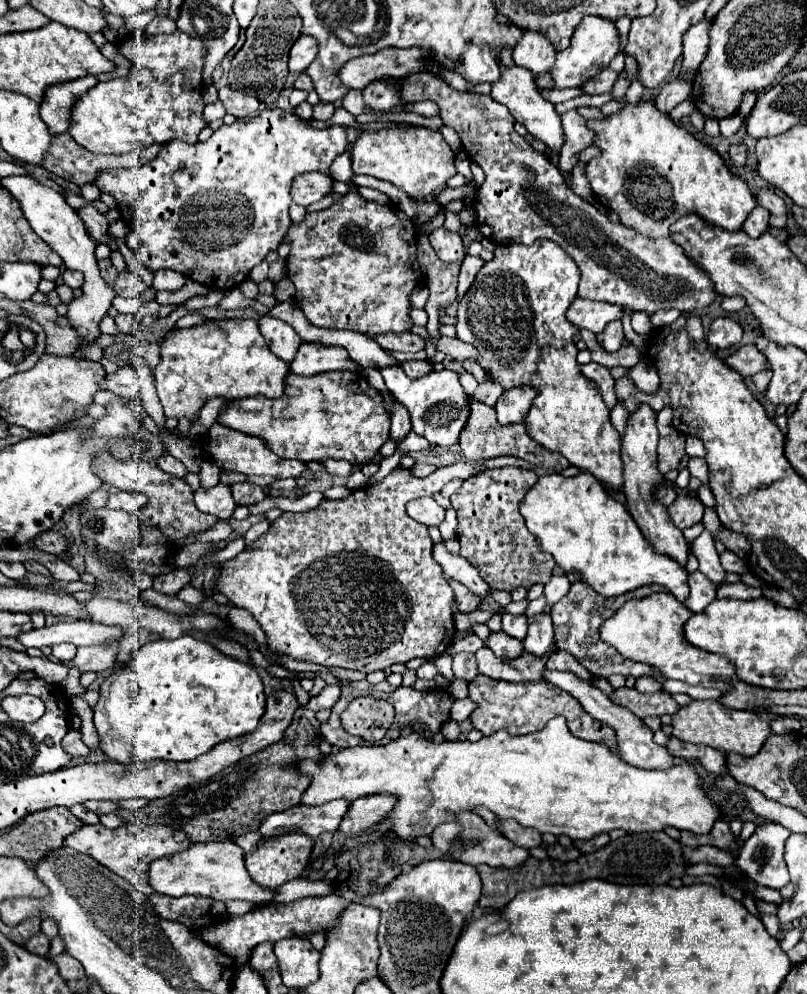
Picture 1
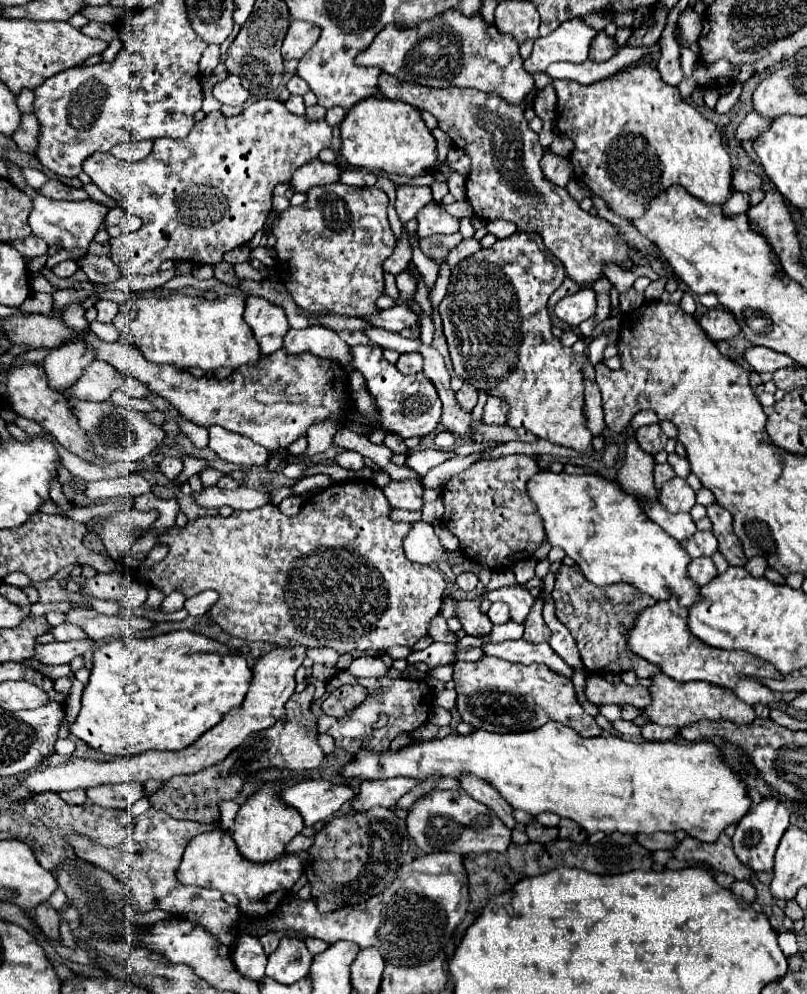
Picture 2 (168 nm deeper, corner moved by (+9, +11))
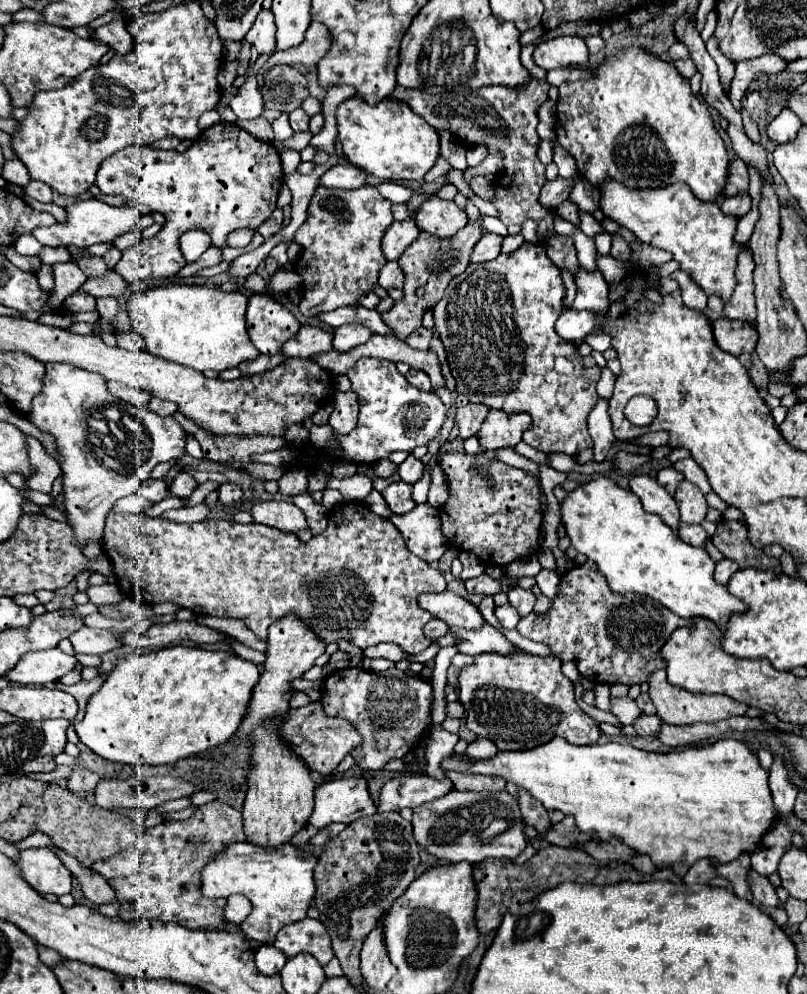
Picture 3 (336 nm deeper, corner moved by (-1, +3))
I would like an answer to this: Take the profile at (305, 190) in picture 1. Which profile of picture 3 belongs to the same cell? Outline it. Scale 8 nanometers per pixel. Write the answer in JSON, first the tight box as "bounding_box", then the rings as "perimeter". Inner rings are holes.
{"bounding_box":[319,161,365,191],"perimeter":[[[341,161],[323,173],[323,177],[319,179],[319,185],[329,189],[347,189],[347,191],[359,189],[365,185],[365,171],[361,171],[359,167],[347,161]]]}

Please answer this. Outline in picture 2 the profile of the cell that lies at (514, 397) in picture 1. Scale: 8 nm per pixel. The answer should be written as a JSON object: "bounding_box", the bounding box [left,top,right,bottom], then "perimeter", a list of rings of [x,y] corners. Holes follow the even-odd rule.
{"bounding_box":[483,397,509,425],"perimeter":[[[489,397],[485,407],[483,407],[483,421],[487,425],[495,423],[495,425],[505,425],[507,421],[507,409],[509,405],[505,405],[505,401],[497,399],[497,397]]]}

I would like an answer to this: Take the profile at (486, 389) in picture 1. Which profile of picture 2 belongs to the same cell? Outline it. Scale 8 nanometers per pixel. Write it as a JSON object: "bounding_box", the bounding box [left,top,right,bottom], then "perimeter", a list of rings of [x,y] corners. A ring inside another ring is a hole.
{"bounding_box":[455,385,477,413],"perimeter":[[[463,385],[463,389],[461,389],[461,391],[457,391],[457,393],[455,393],[455,397],[457,397],[459,407],[461,407],[463,411],[467,411],[467,413],[471,413],[471,411],[473,411],[473,407],[477,405],[477,391],[469,389],[469,385]]]}

